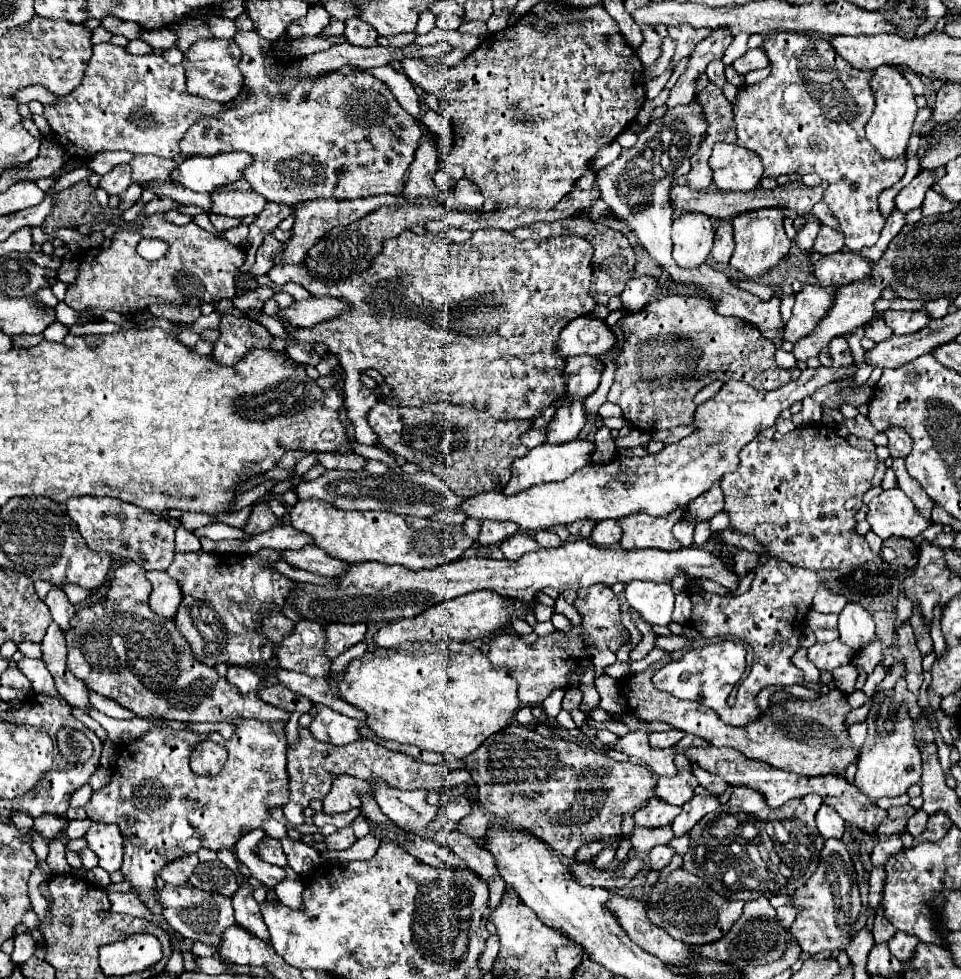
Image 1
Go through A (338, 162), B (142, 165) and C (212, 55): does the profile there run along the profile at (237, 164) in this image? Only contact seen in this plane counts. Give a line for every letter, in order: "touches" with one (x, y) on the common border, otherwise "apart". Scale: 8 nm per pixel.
A: touches (224, 152)
B: touches (172, 171)
C: apart

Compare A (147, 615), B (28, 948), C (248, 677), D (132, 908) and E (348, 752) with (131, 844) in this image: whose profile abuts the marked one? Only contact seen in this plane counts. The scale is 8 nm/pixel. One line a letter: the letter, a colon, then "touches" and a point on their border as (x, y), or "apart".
A: touches (261, 721)
B: apart
C: apart
D: touches (145, 904)
E: touches (288, 777)

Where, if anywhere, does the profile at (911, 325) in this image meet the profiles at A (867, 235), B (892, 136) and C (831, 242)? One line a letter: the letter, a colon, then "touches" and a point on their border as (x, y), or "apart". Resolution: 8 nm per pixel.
A: apart
B: apart
C: apart

